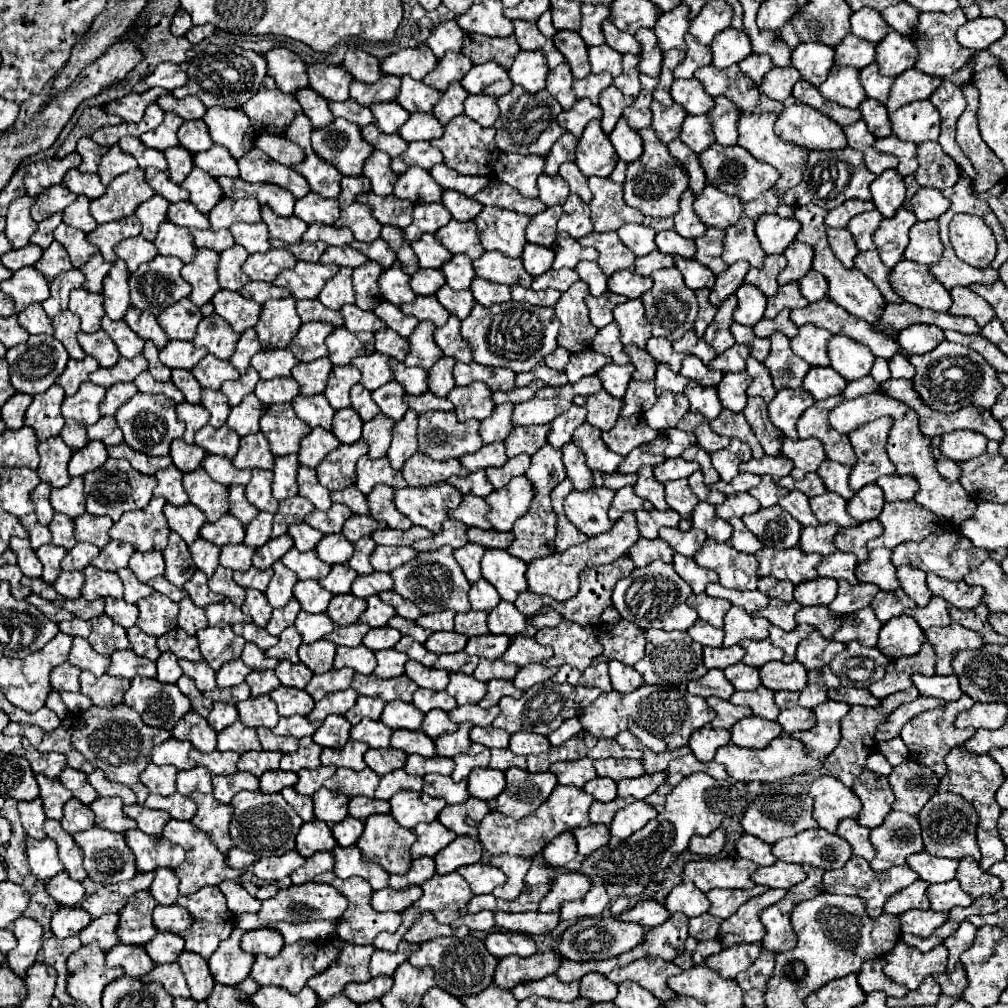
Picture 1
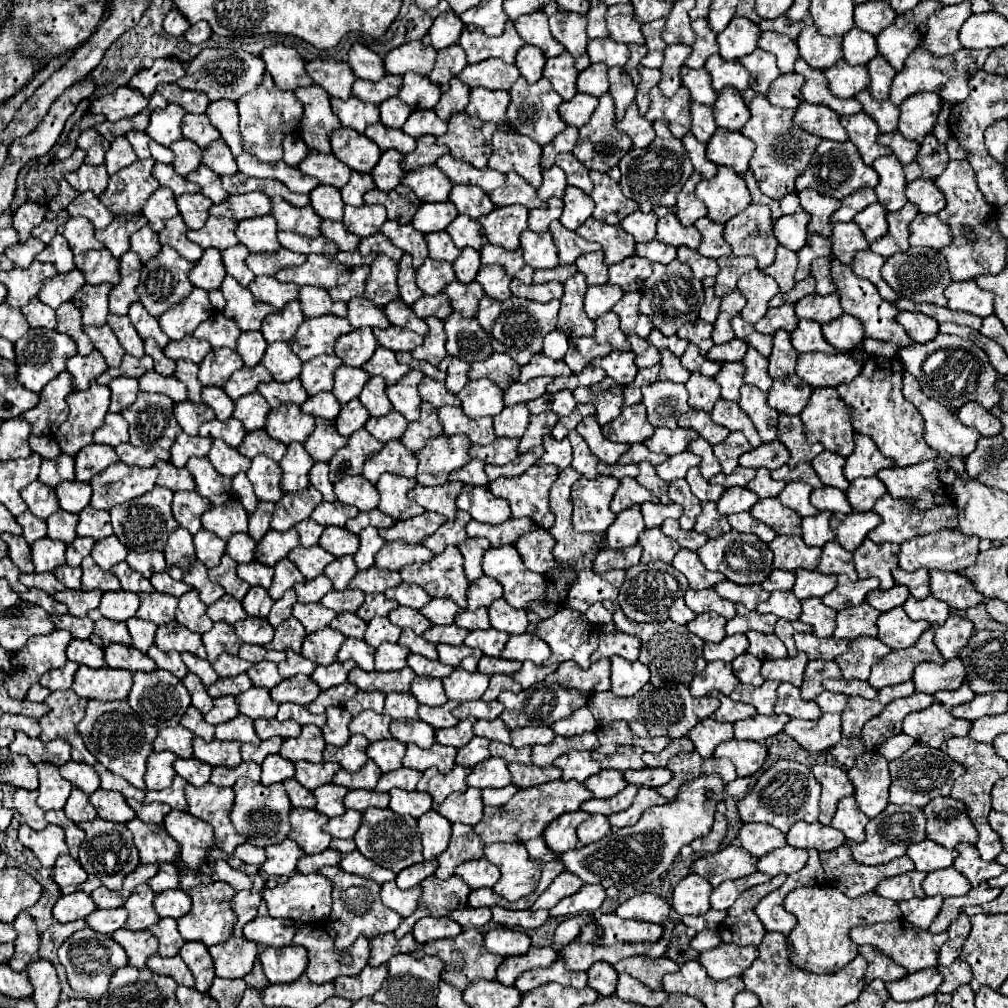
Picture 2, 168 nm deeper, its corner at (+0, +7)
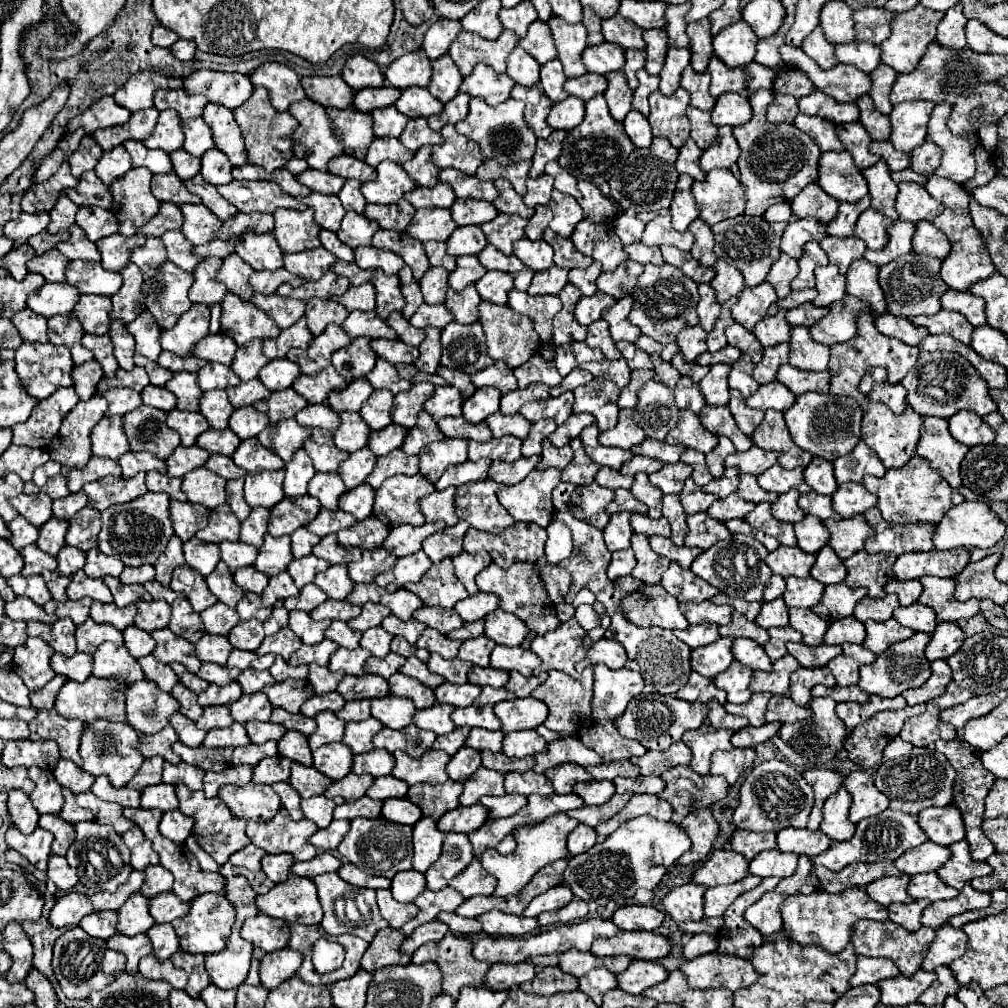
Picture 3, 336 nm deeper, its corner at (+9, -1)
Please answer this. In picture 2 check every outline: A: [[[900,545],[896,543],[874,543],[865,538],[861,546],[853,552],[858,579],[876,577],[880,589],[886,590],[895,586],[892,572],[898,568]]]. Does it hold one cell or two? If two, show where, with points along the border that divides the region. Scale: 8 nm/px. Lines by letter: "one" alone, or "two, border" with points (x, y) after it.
A: one

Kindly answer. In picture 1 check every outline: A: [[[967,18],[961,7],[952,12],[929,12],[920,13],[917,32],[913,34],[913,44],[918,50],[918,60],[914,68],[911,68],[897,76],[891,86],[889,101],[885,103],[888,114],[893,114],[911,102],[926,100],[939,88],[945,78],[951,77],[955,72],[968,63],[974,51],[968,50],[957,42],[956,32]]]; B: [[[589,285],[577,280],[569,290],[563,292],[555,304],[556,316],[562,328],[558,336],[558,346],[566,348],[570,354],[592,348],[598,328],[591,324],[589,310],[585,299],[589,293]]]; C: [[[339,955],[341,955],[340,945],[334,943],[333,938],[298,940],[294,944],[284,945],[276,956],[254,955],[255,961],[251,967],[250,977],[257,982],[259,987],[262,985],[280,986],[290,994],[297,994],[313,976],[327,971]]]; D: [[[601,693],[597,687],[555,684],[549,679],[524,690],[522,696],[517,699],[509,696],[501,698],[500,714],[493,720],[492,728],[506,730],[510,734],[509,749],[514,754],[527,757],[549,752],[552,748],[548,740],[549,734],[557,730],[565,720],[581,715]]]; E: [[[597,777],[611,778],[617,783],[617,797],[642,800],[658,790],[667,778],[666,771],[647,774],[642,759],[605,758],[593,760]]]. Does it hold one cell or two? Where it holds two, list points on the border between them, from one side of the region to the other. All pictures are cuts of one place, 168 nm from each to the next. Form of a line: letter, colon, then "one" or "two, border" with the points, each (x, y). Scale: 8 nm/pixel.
A: two, border (914, 68), (924, 74), (942, 76), (944, 78)
B: one
C: one
D: two, border (510, 735), (520, 730), (526, 730), (541, 733), (547, 737)
E: two, border (646, 773), (638, 777), (624, 778), (616, 782)

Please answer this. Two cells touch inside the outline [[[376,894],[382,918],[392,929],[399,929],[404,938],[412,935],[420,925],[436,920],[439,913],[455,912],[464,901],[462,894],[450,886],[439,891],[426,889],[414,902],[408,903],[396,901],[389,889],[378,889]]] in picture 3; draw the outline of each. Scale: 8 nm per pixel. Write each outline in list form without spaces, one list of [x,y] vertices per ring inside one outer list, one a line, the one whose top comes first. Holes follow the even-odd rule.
[[[450,886],[439,891],[424,890],[413,902],[418,908],[416,917],[404,923],[399,929],[400,933],[404,935],[404,938],[412,935],[413,931],[420,925],[436,920],[439,913],[455,912],[463,901],[462,894],[457,893],[456,889]]]
[[[378,889],[377,905],[385,921],[392,929],[400,929],[404,923],[416,917],[418,908],[413,902],[402,903],[394,899],[389,889]]]

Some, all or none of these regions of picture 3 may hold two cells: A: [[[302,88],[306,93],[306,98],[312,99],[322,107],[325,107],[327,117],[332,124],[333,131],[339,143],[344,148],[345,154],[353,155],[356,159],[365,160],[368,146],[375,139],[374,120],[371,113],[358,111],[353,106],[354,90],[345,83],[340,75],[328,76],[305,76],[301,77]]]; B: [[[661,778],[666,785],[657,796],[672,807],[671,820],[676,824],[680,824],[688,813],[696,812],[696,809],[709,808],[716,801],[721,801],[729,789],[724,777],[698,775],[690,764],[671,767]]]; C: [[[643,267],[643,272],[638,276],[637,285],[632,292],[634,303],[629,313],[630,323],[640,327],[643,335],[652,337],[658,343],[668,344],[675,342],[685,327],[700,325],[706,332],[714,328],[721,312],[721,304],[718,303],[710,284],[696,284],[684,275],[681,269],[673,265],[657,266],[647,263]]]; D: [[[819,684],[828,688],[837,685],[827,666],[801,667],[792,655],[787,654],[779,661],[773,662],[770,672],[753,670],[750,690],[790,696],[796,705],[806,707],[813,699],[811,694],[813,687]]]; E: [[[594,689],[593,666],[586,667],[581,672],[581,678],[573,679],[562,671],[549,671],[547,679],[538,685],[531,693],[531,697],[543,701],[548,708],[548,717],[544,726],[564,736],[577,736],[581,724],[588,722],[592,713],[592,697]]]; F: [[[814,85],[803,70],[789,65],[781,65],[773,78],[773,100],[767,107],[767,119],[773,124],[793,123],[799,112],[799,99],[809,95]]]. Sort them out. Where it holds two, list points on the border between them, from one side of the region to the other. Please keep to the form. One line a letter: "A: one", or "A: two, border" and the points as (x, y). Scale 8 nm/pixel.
A: two, border (352, 104), (350, 103), (345, 108), (339, 109), (334, 107), (325, 108)
B: one
C: two, border (698, 284), (698, 299), (695, 309), (699, 324)
D: two, border (800, 667), (789, 677), (789, 695)
E: one
F: one

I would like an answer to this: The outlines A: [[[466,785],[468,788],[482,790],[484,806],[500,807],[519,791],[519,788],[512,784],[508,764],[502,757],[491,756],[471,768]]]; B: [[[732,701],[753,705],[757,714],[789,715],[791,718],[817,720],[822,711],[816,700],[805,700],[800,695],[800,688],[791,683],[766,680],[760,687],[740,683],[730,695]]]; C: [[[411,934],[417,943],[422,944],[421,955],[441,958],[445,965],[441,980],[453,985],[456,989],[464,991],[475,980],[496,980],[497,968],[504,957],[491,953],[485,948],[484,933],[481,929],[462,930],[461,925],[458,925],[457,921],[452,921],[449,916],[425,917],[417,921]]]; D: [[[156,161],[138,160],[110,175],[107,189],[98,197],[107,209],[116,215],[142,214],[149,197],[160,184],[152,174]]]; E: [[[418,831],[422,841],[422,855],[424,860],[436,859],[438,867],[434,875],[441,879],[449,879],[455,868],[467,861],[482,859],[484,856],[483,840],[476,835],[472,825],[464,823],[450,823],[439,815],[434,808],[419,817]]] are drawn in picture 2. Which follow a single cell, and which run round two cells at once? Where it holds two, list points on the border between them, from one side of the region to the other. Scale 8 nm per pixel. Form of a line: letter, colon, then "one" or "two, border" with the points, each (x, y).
A: two, border (511, 784), (509, 783), (501, 787), (487, 787), (482, 790)
B: two, border (780, 684), (776, 688), (776, 700), (773, 705), (774, 713)
C: two, border (462, 930), (452, 937), (435, 938), (422, 944)
D: one
E: two, border (452, 824), (448, 845), (436, 858)

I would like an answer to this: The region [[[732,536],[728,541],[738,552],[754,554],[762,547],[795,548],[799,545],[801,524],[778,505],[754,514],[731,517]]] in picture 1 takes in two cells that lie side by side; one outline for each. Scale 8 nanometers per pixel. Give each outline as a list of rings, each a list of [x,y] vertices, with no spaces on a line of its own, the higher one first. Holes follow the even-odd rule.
[[[778,505],[761,507],[754,514],[742,516],[741,520],[759,539],[762,547],[789,549],[799,545],[801,524]]]
[[[731,517],[729,519],[729,525],[732,526],[732,536],[728,542],[730,542],[731,546],[736,548],[738,552],[754,554],[754,552],[762,548],[759,539],[746,528],[741,518]]]

